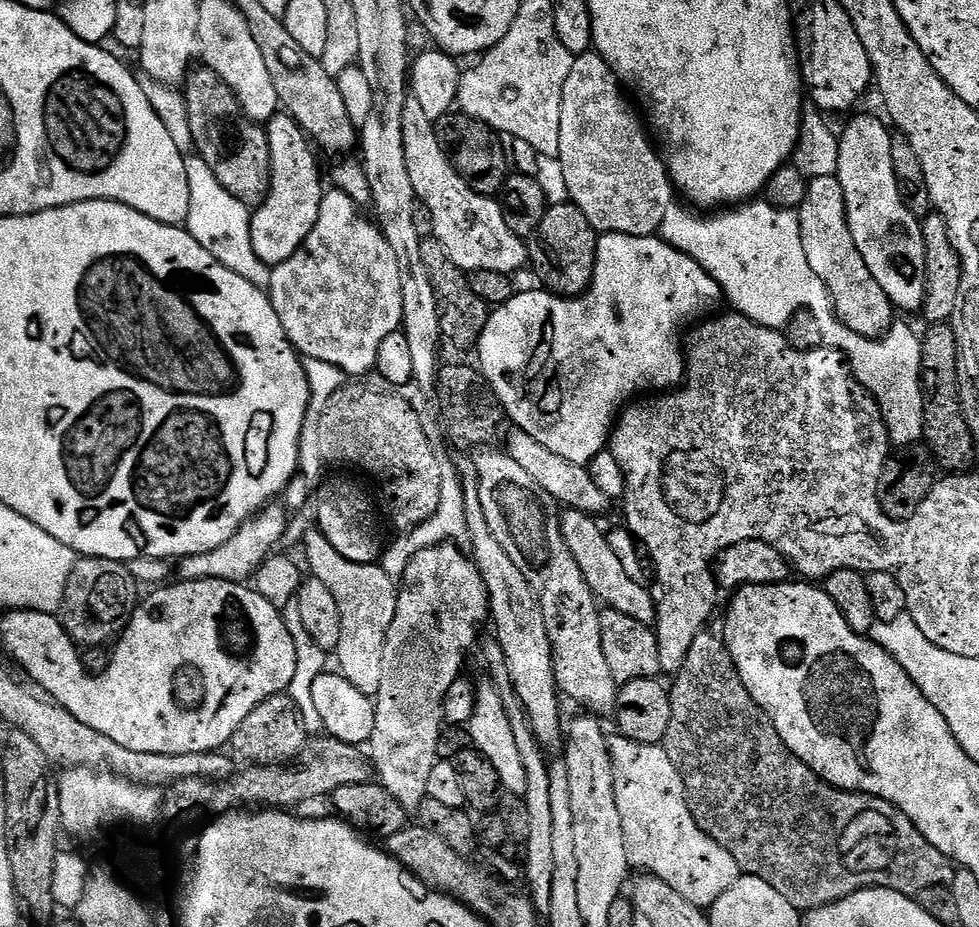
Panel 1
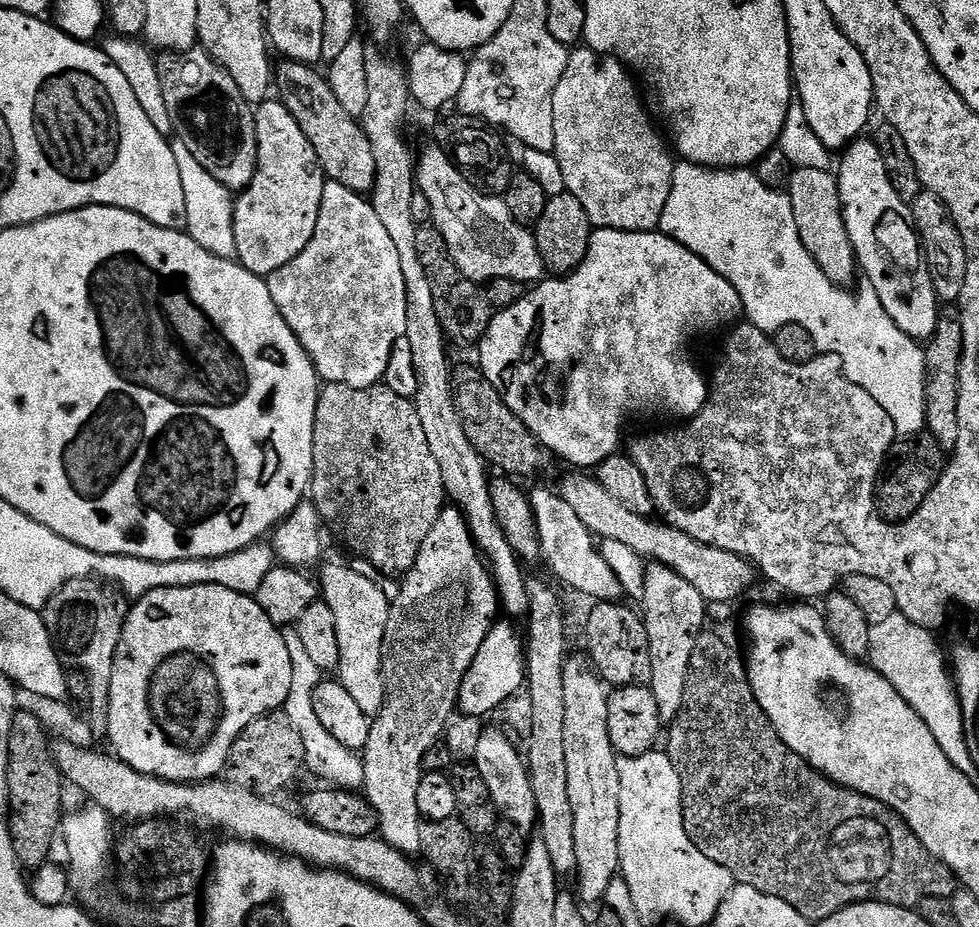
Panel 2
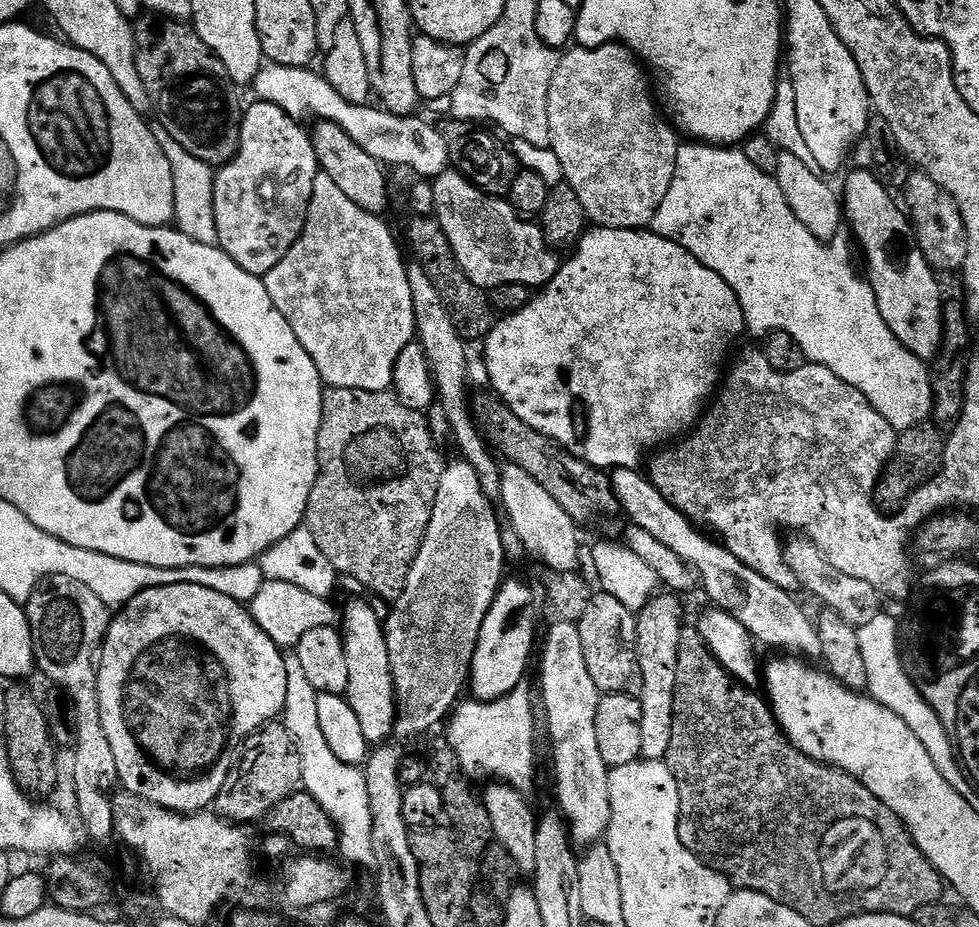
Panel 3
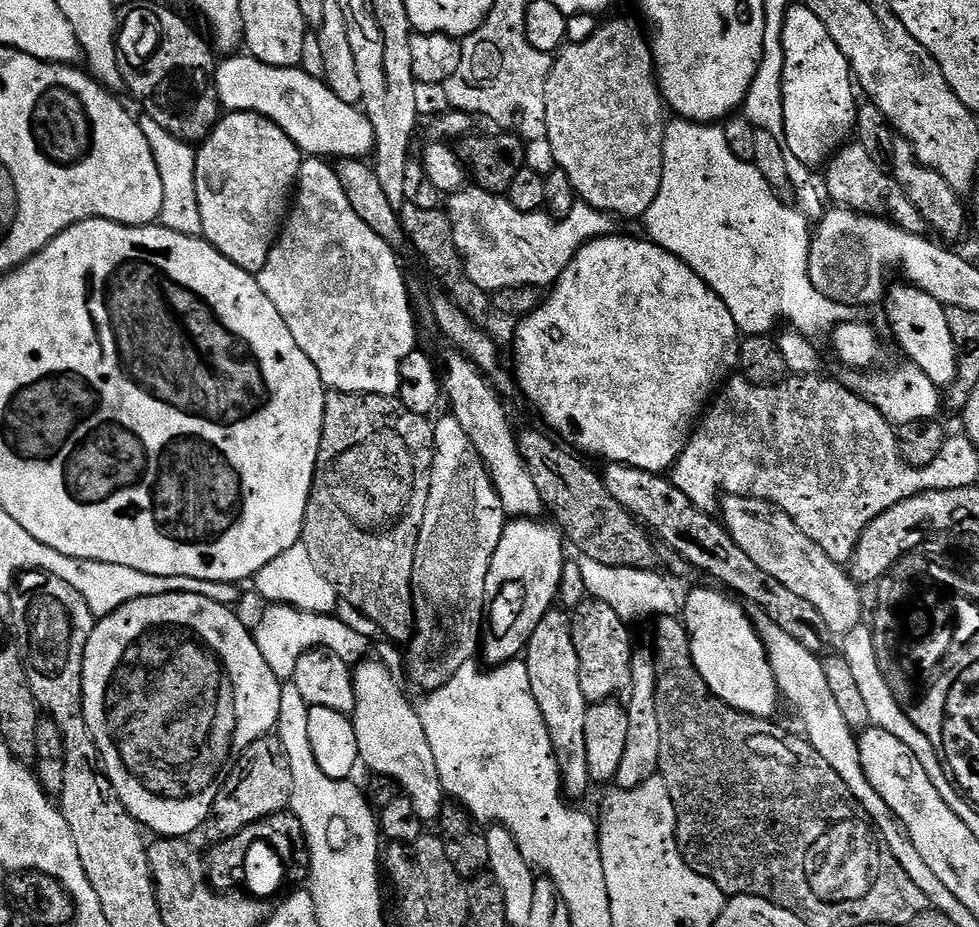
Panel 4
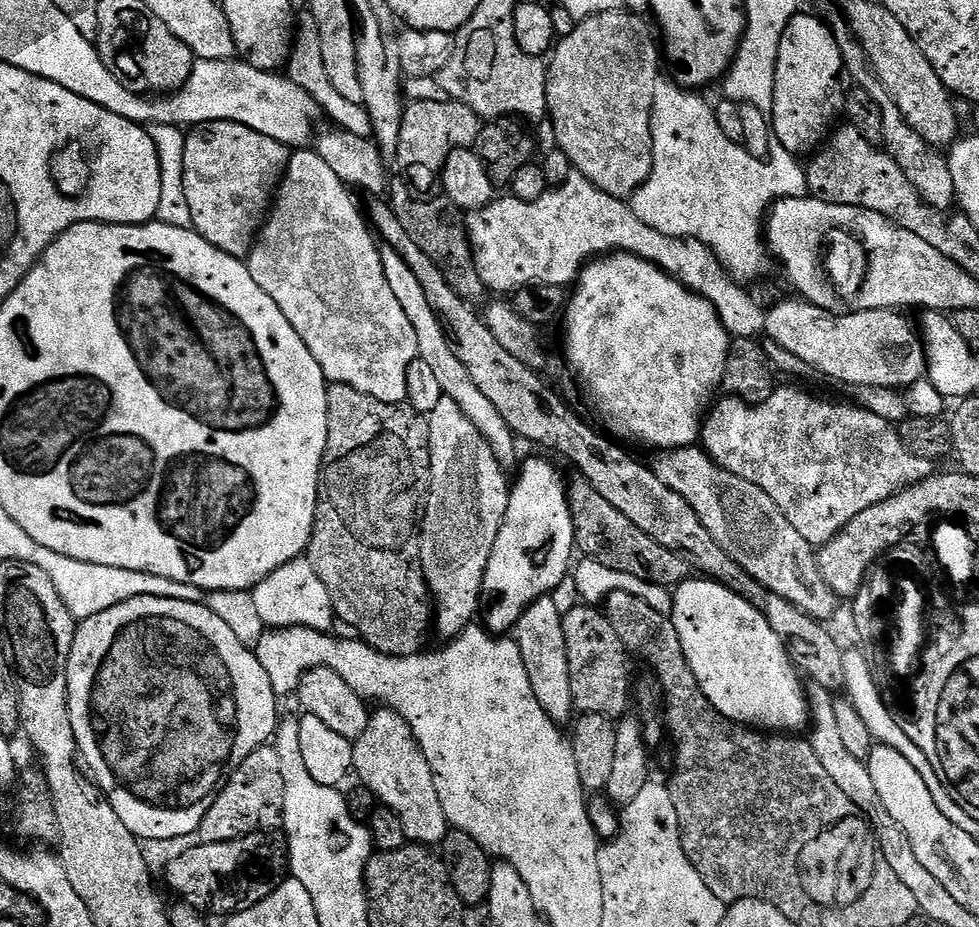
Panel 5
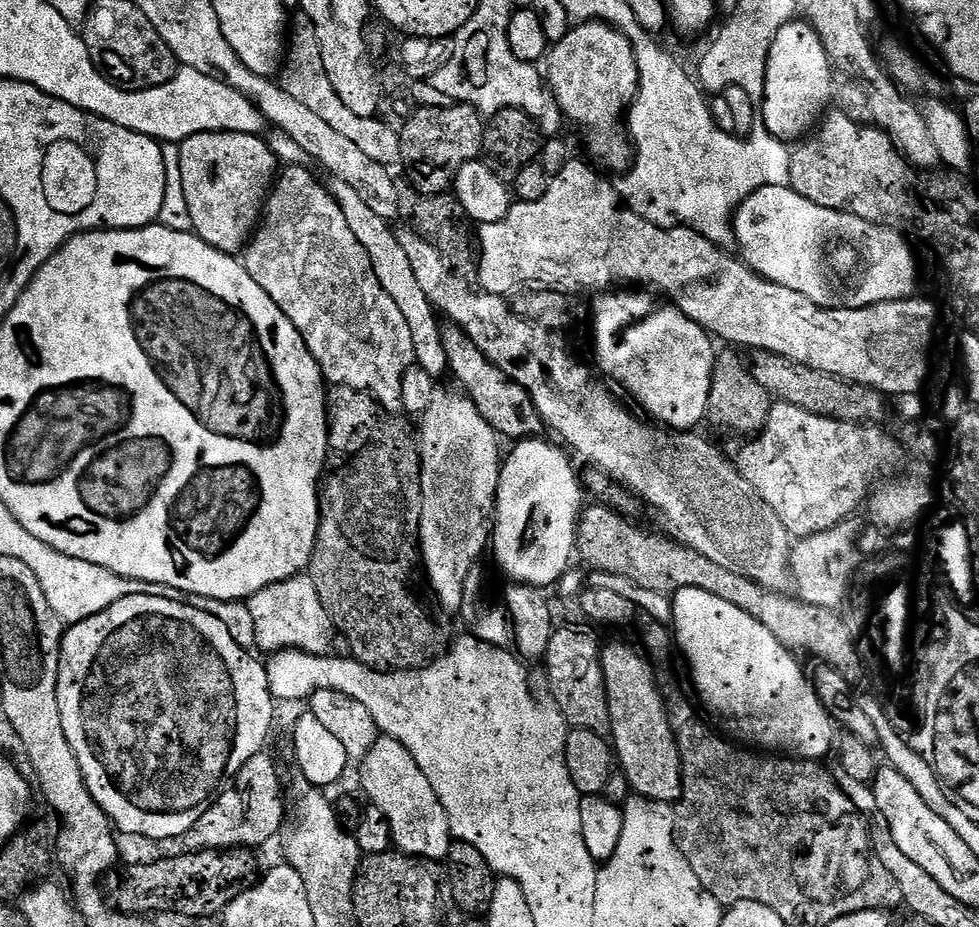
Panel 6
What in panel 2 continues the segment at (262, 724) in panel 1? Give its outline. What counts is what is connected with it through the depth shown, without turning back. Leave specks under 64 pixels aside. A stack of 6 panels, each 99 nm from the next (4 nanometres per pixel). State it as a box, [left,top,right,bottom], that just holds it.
[226,710,305,798]

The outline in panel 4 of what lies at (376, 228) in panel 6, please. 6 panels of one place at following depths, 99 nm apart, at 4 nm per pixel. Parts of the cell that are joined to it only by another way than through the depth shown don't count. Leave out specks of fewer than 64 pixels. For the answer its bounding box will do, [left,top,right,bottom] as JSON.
[442,351,542,518]

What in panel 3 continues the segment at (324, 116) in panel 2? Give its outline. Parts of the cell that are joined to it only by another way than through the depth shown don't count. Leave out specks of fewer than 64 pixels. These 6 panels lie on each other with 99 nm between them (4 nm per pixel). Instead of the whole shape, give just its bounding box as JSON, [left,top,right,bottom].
[310,120,388,214]

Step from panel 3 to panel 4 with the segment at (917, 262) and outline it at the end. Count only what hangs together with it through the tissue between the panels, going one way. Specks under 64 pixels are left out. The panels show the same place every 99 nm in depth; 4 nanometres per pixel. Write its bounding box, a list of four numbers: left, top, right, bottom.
[882,282,956,386]

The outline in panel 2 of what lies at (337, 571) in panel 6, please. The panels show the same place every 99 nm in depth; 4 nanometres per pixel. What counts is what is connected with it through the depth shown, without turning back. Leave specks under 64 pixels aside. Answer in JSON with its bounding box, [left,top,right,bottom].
[310,383,446,578]

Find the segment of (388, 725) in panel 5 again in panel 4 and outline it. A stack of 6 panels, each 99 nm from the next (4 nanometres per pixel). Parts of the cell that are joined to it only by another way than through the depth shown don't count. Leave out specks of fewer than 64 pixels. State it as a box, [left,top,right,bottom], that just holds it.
[350,658,446,822]

